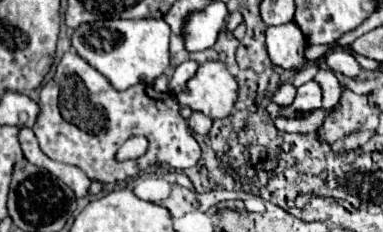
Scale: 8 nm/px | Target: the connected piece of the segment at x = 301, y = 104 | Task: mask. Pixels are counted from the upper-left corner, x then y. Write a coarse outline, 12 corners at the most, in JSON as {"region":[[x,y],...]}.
{"region":[[318,83],[298,87],[290,111],[322,111]]}

